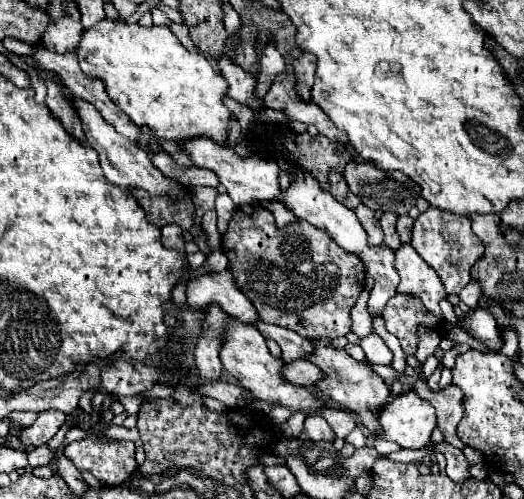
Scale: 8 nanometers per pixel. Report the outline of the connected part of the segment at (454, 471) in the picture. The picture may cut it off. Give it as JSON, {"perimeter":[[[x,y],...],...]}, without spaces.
{"perimeter":[[[446,441],[438,443],[436,449],[438,449],[438,451],[444,455],[444,459],[446,459],[446,475],[448,475],[452,481],[462,483],[462,481],[470,475],[470,473],[468,473],[470,463],[466,461],[462,449],[456,449],[456,447],[452,447],[452,445],[446,443]]]}

